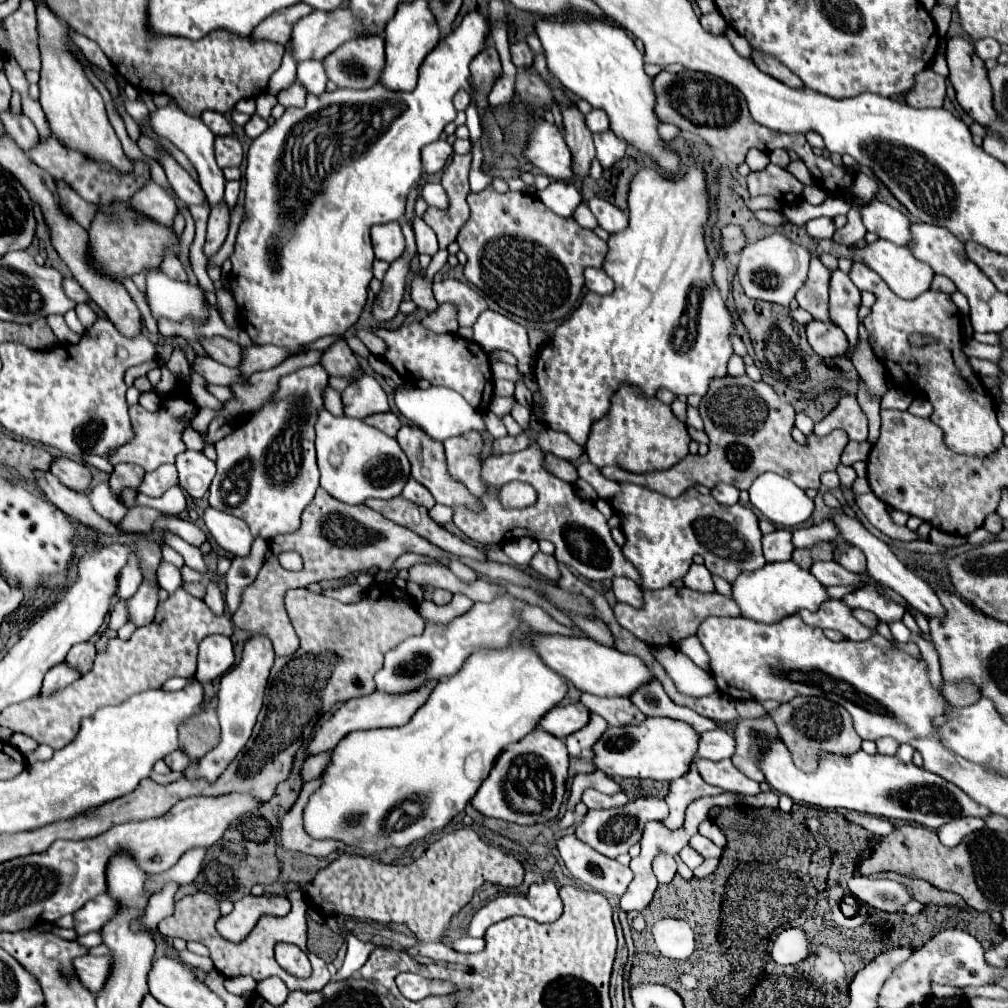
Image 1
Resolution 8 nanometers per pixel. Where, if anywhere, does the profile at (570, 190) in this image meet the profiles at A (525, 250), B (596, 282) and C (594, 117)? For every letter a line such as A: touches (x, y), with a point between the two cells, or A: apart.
A: touches (549, 207)
B: apart
C: apart

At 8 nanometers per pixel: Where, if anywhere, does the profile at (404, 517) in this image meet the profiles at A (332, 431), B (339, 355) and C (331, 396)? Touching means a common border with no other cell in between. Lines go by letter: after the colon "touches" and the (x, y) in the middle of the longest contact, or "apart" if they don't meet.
A: touches (381, 498)
B: apart
C: apart

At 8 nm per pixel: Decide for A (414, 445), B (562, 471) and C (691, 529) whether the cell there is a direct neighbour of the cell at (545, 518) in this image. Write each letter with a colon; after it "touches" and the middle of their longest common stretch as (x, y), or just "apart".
A: touches (470, 508)
B: touches (552, 473)
C: touches (632, 563)

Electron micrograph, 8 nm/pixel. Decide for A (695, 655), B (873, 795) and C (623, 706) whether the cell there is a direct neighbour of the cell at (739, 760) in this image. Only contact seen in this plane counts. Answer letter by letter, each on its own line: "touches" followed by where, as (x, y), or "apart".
A: apart
B: touches (761, 756)
C: apart

